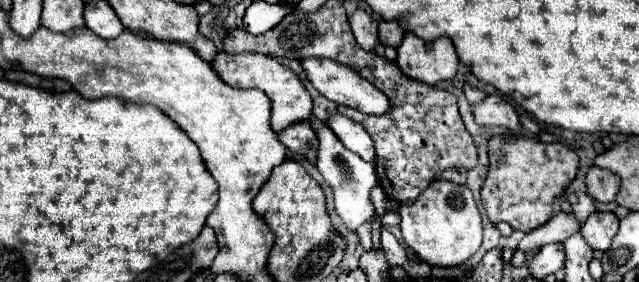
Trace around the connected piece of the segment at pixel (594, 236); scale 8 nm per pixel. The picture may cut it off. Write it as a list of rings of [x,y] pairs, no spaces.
[[[596,211],[580,227],[580,233],[582,233],[582,237],[586,239],[586,243],[592,249],[606,251],[610,247],[610,243],[612,243],[612,237],[618,231],[618,221],[620,219],[614,213],[610,213],[610,211],[606,211],[606,213]]]

